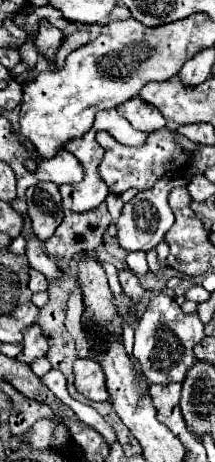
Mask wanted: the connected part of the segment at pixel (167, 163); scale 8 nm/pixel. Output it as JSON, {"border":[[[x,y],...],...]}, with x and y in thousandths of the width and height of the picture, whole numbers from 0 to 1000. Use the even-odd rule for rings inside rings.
{"border":[[[767,275],[767,279],[740,279],[740,284],[712,284],[684,292],[674,310],[656,318],[591,318],[591,314],[563,314],[544,310],[507,288],[470,284],[451,288],[451,310],[488,323],[488,335],[479,335],[479,348],[460,357],[460,374],[470,374],[470,387],[498,396],[498,405],[516,409],[516,418],[535,422],[563,422],[572,413],[628,405],[647,413],[674,413],[674,409],[702,409],[712,396],[730,387],[749,387],[777,370],[795,366],[833,366],[851,370],[879,348],[888,348],[888,327],[851,327],[814,305],[805,305],[805,288]]]}

